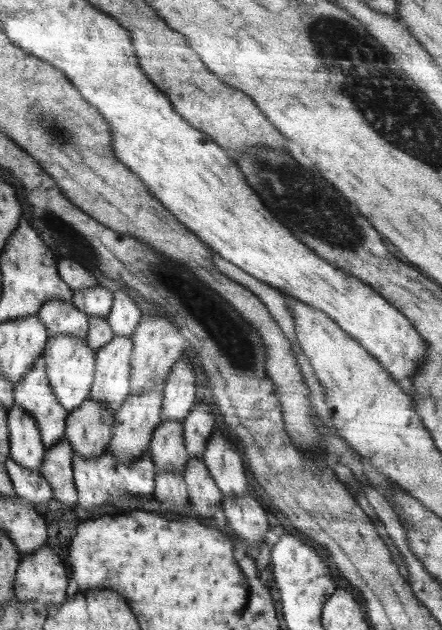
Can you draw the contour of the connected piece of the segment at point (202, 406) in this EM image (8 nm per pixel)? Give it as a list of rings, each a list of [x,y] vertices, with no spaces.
[[[208,400],[196,403],[183,420],[183,435],[189,458],[203,456],[207,442],[214,430],[214,415]]]

